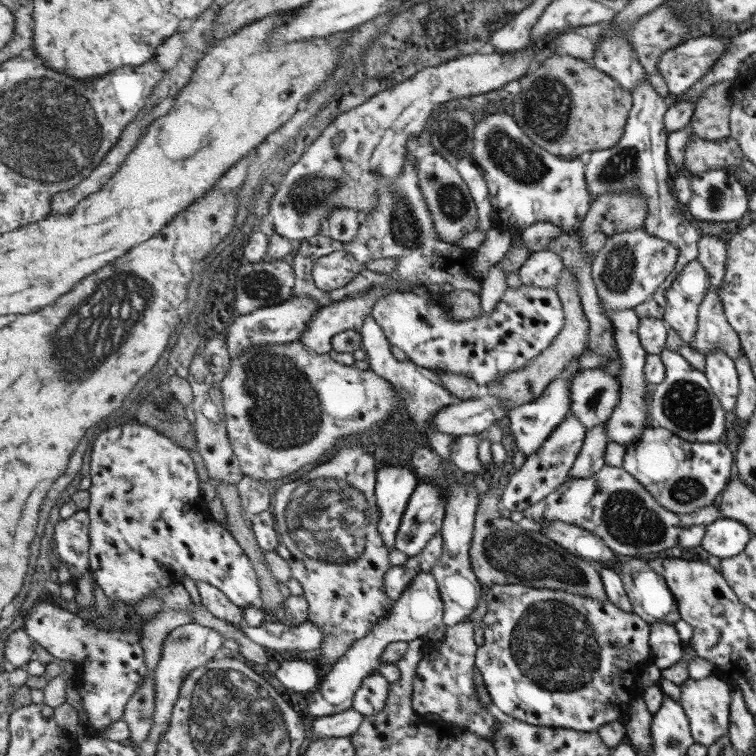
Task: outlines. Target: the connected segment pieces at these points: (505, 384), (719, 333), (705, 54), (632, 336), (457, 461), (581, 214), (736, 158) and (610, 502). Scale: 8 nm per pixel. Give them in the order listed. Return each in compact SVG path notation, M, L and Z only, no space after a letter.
M566 267L562 272L562 278L558 282L557 289L559 297L562 299L564 314L566 315L566 326L563 327L563 331L559 334L559 337L555 339L554 345L549 349L545 349L541 356L531 362L526 369L509 373L509 376L503 378L503 381L493 381L483 389L484 393L490 393L497 398L502 398L502 400L510 400L510 404L514 404L515 407L533 402L569 367L569 364L575 358L578 358L578 356L581 356L587 351L591 326L582 306L579 292L580 282L577 275L569 267Z
M710 286L703 295L696 320L696 332L693 341L689 344L693 350L703 354L721 350L725 351L733 362L739 360L740 343L737 334L726 322L723 306L719 302L719 295L715 288Z
M700 36L683 41L660 54L658 67L672 95L681 95L717 62L732 36Z
M619 310L614 315L609 314L610 324L613 325L613 342L621 361L618 382L620 385L620 398L608 419L604 422L605 437L607 441L623 444L637 440L646 426L649 417L649 398L646 398L646 385L643 375L644 358L646 352L641 348L637 337L638 319L633 310Z
M464 435L459 437L455 446L451 448L453 451L452 466L475 479L481 479L481 473L485 468L479 460L480 442L476 435Z
M498 112L493 114L485 115L476 125L474 132L474 143L472 160L478 165L483 173L483 176L486 178L490 193L491 200L493 206L496 208L497 217L504 222L505 224L509 224L509 226L516 226L519 230L523 230L527 228L527 226L531 226L531 224L535 224L535 222L550 222L562 230L578 230L586 217L586 214L590 212L591 205L593 204L591 193L589 189L589 182L586 179L586 165L581 162L577 157L573 159L568 159L567 157L562 157L552 152L549 152L546 148L535 144L525 132L523 132L523 128L517 124L515 121L514 115L506 114L505 112Z
M690 134L684 144L684 168L688 172L707 172L739 167L743 159L737 141L730 136L718 141L708 141Z
M604 464L589 478L571 478L555 492L523 511L527 524L563 521L590 530L615 555L628 558L661 552L661 550L691 548L700 544L704 525L681 528L678 515L663 508L645 487L621 466Z

